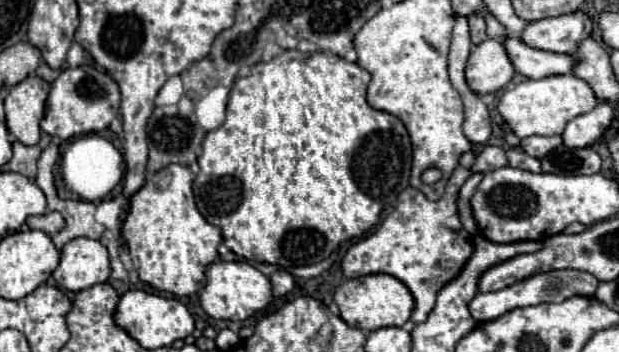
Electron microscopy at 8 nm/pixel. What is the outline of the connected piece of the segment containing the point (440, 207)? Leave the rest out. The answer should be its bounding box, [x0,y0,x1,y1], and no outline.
[343,166,473,324]

